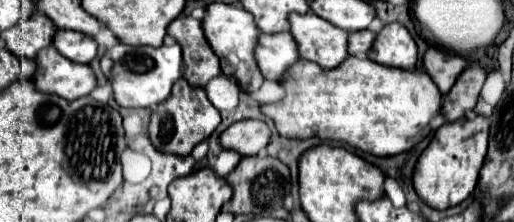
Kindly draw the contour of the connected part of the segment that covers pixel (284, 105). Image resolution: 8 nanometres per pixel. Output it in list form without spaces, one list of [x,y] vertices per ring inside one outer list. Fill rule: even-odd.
[[[349,56],[341,66],[323,70],[315,62],[299,60],[281,76],[285,98],[259,110],[275,122],[285,138],[321,138],[345,142],[373,156],[393,156],[411,150],[429,132],[429,120],[439,114],[441,92],[425,72],[381,66],[369,58]]]

